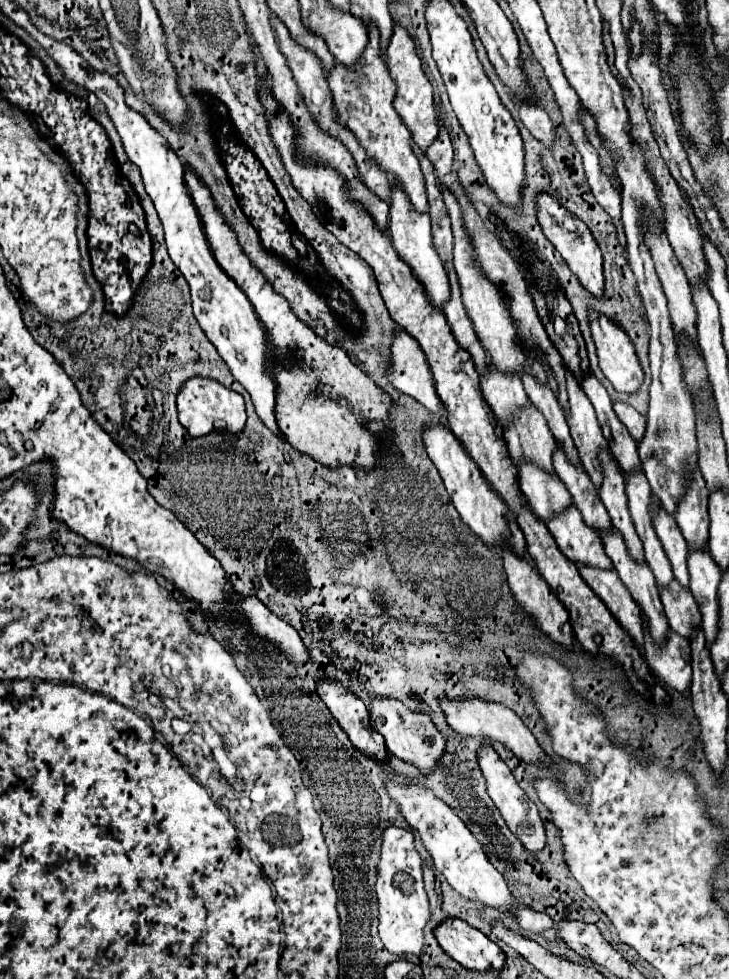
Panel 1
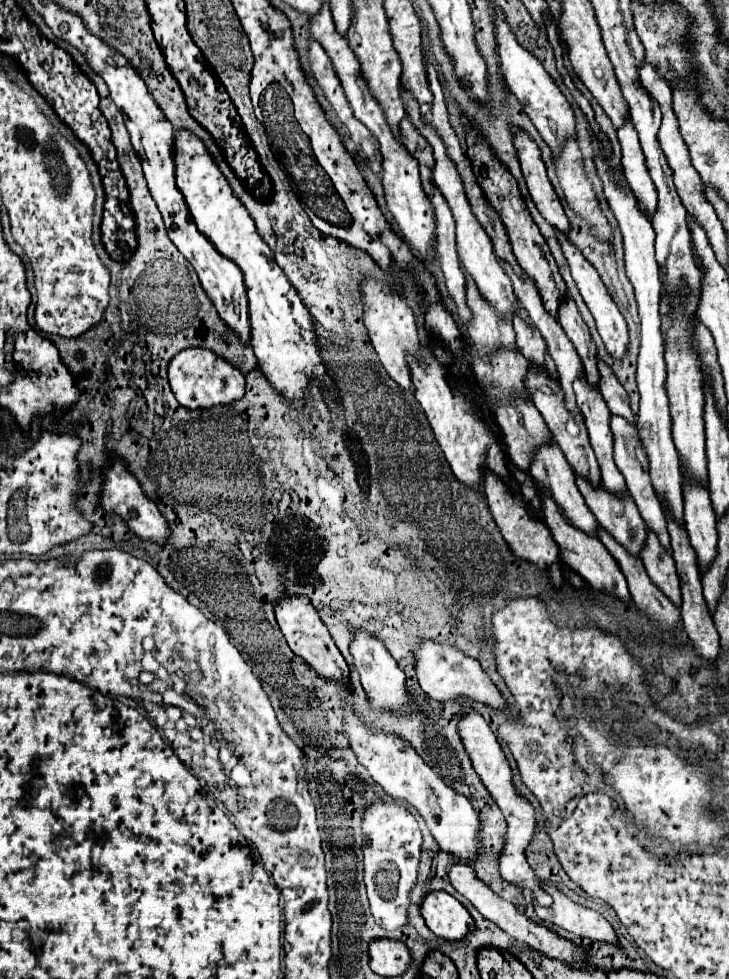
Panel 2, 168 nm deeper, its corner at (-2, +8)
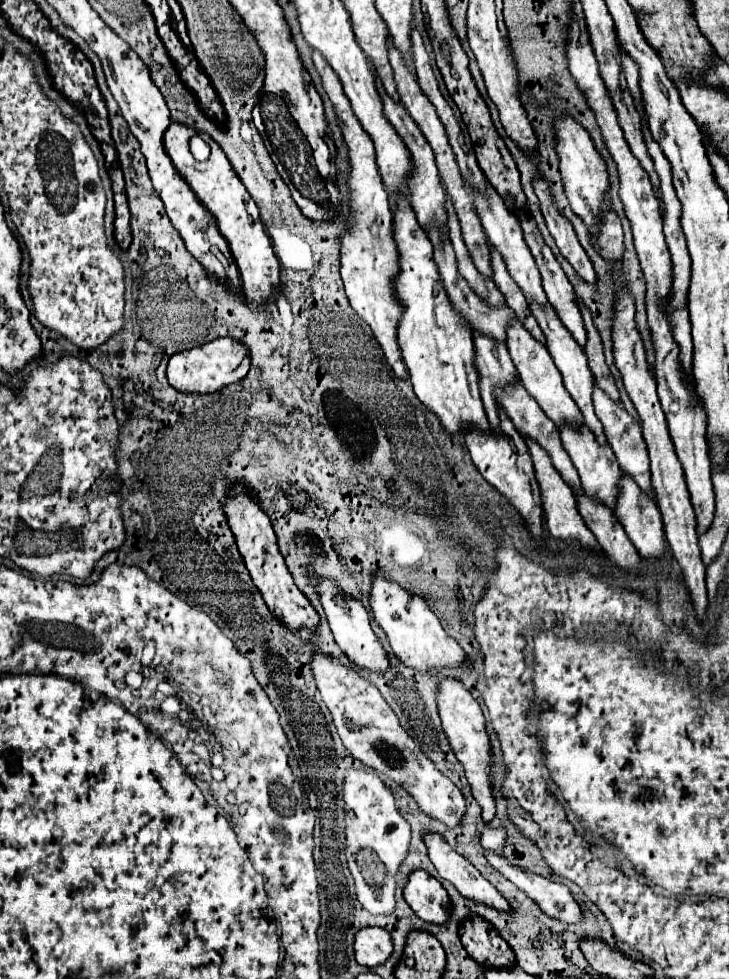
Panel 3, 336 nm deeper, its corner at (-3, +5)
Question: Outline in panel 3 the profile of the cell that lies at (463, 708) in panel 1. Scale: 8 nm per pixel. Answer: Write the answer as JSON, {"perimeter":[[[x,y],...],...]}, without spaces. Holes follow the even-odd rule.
{"perimeter":[[[373,576],[369,606],[375,622],[387,634],[391,650],[407,666],[425,672],[433,668],[465,664],[463,648],[443,630],[439,618],[421,596],[403,590],[397,582],[391,582],[385,576]]]}

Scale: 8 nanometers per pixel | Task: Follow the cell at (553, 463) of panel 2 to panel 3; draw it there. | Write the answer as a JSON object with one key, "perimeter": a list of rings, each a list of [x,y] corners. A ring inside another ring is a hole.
{"perimeter":[[[517,382],[517,390],[513,390],[513,394],[497,394],[497,402],[501,404],[501,408],[505,406],[505,412],[509,414],[509,418],[513,420],[513,424],[515,424],[515,428],[519,430],[519,432],[525,432],[525,434],[529,434],[531,438],[535,438],[547,452],[549,452],[549,456],[553,458],[553,466],[559,470],[559,474],[563,476],[563,480],[573,488],[573,492],[577,494],[577,492],[581,492],[581,482],[579,482],[579,474],[577,474],[577,470],[575,470],[575,466],[573,466],[573,462],[571,462],[571,458],[569,458],[569,454],[565,452],[565,448],[561,446],[561,440],[559,440],[559,430],[557,430],[557,426],[545,416],[545,412],[537,406],[537,402],[529,396],[529,392],[521,386],[521,382]]]}

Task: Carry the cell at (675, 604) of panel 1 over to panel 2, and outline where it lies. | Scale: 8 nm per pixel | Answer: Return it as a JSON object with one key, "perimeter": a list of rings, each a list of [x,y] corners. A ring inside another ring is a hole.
{"perimeter":[[[648,531],[648,541],[640,553],[640,559],[646,567],[652,583],[656,583],[656,587],[660,587],[660,591],[664,591],[664,595],[668,595],[668,599],[672,599],[672,603],[676,607],[680,607],[680,603],[682,603],[680,577],[678,577],[674,559],[670,553],[664,551],[664,547],[658,543],[658,539],[652,531]]]}

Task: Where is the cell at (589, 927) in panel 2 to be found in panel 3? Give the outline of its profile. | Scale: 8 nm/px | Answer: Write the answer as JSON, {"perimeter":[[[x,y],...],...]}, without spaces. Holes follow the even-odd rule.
{"perimeter":[[[485,850],[483,854],[497,872],[501,872],[507,880],[511,880],[529,898],[533,898],[547,916],[569,924],[581,920],[581,910],[565,884],[553,882],[549,878],[513,866],[503,854],[493,854],[493,850]]]}

